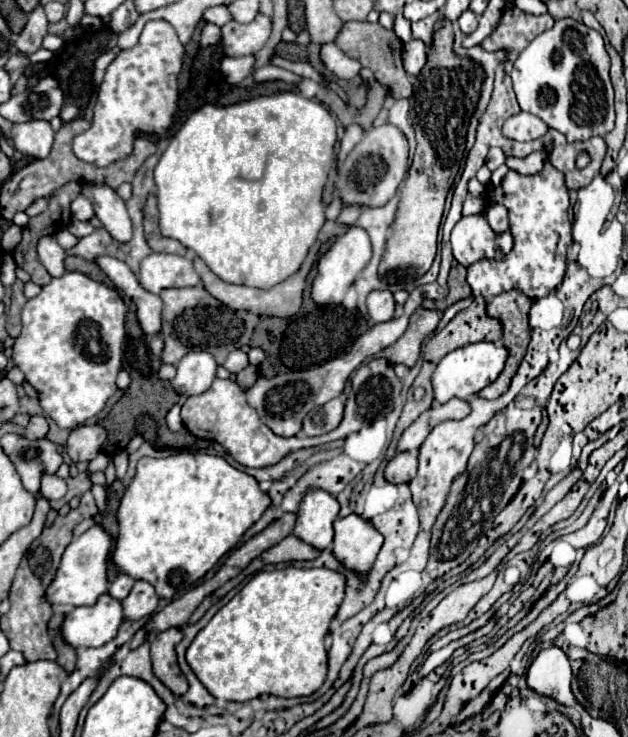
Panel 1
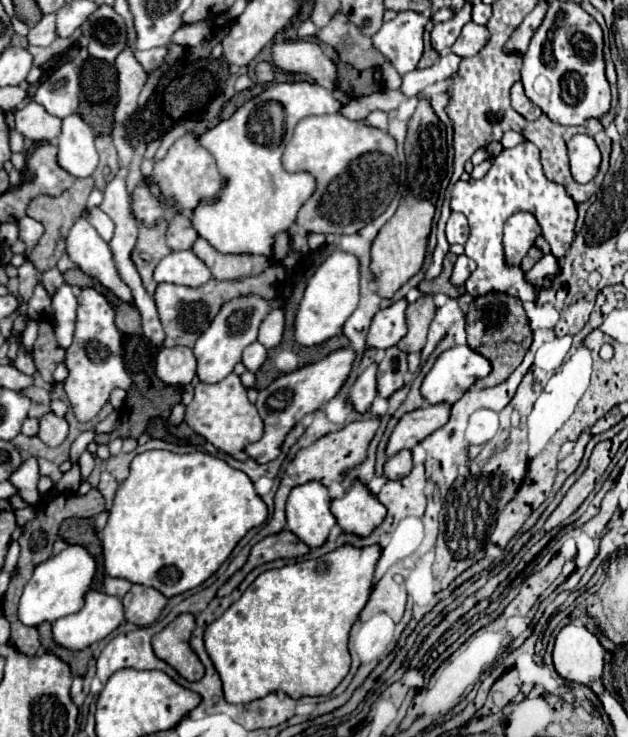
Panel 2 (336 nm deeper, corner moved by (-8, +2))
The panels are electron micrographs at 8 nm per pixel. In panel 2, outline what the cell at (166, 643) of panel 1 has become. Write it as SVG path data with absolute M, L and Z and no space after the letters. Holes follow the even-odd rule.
M180 614L176 620L172 620L162 632L158 632L152 638L154 654L168 662L180 676L194 682L204 676L204 666L198 660L196 652L190 648L188 640L192 630L196 628L192 614Z

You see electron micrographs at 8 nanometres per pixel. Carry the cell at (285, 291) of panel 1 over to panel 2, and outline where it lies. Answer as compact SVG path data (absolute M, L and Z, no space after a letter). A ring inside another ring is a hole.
M198 238L192 250L210 268L216 280L238 280L238 278L260 274L266 270L264 256L222 254L222 252L216 252L216 248L212 248L204 238Z

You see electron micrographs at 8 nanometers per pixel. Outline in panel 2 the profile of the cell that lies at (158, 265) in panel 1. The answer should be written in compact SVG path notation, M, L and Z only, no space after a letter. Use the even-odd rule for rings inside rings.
M170 252L154 270L156 282L172 282L182 286L202 286L212 278L208 266L192 252Z

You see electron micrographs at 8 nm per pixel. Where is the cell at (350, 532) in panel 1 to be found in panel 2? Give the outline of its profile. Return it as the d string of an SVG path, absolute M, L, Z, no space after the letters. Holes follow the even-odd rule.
M354 480L342 498L334 498L330 510L340 528L356 536L368 536L386 516L384 504L360 480Z

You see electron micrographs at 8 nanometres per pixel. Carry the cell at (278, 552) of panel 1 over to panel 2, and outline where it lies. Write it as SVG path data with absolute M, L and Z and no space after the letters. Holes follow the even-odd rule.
M282 530L278 534L272 534L272 536L264 538L264 540L260 540L258 544L252 546L250 556L248 556L248 562L218 590L218 596L228 596L238 586L238 582L254 566L260 566L260 564L270 562L270 560L276 560L276 558L300 558L300 556L306 556L308 550L310 548L304 542L300 542L290 530Z

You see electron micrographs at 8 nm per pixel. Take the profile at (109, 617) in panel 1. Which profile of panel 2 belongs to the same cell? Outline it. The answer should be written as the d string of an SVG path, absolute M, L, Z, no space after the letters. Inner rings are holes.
M88 590L84 596L84 606L80 612L58 618L56 622L52 622L52 640L68 650L82 650L94 642L100 642L108 634L112 634L120 626L122 620L124 620L124 610L122 610L120 598L108 596L108 594L98 592L98 590Z

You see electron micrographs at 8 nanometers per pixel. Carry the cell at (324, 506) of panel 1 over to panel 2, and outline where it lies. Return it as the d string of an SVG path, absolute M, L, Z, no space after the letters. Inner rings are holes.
M308 482L292 488L286 500L286 528L294 532L310 548L322 546L336 518L330 512L330 496L326 486Z

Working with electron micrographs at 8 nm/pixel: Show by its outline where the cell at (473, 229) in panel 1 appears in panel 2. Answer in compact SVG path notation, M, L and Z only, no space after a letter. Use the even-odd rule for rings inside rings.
M452 212L450 218L448 218L448 242L450 244L466 244L468 240L468 220L464 214L460 212Z

